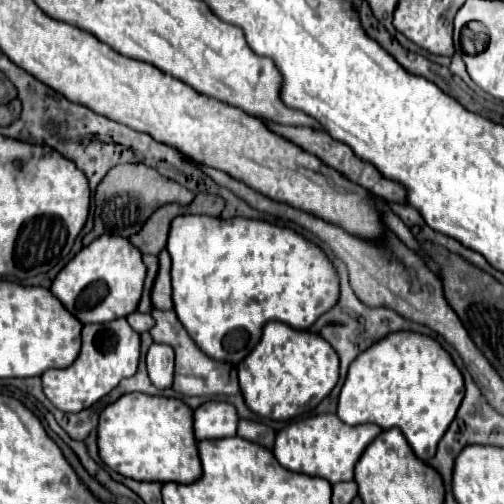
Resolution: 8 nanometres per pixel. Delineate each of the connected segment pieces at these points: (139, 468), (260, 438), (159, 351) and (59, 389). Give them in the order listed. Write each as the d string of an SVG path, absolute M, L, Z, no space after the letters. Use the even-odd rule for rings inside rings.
M132 392L108 404L98 420L98 454L108 468L132 480L190 484L202 474L192 438L192 410L178 398Z
M240 420L238 422L238 436L244 440L250 440L250 442L256 442L264 448L272 448L276 432L266 424L252 422L252 420Z
M152 344L146 354L146 368L150 382L158 390L170 388L174 372L174 350L166 344Z
M118 318L118 320L106 322L106 324L88 324L82 328L82 350L80 350L78 358L74 360L74 364L64 370L46 370L40 376L42 390L44 390L46 398L58 410L80 412L80 410L86 410L88 406L92 406L94 402L98 402L100 398L104 398L106 394L110 394L110 390L114 390L122 378L134 376L136 368L138 368L138 360L140 360L140 336L128 326L126 318Z

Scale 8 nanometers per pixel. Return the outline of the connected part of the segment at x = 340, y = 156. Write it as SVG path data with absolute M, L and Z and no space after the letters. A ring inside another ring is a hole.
M260 118L260 120L268 126L268 130L272 130L274 134L278 134L278 136L282 136L282 138L294 142L294 144L300 146L302 150L306 150L306 152L318 156L326 166L338 170L338 172L340 172L342 176L346 176L350 182L354 182L354 184L366 188L368 192L372 192L372 194L376 194L376 196L382 196L382 198L388 200L388 202L400 202L400 204L406 202L406 190L404 190L400 184L396 184L396 182L384 178L372 164L360 160L346 144L342 144L342 142L330 138L324 130L320 130L320 128L310 128L310 126L284 126L284 124L276 124L276 122L272 122L272 120L264 120L264 118Z

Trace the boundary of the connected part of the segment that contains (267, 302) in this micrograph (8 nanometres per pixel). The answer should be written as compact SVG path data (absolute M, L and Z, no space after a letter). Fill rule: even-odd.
M176 216L166 248L172 258L172 300L178 320L196 346L218 362L238 364L244 360L260 340L264 324L270 320L284 322L296 330L308 330L338 298L338 276L326 254L300 234L264 220Z

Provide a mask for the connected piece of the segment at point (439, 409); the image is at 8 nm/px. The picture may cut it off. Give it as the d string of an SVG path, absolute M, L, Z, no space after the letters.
M396 332L370 346L348 368L338 398L338 418L350 426L376 424L382 430L400 428L420 460L430 460L464 398L464 380L450 354L432 338L416 332Z

